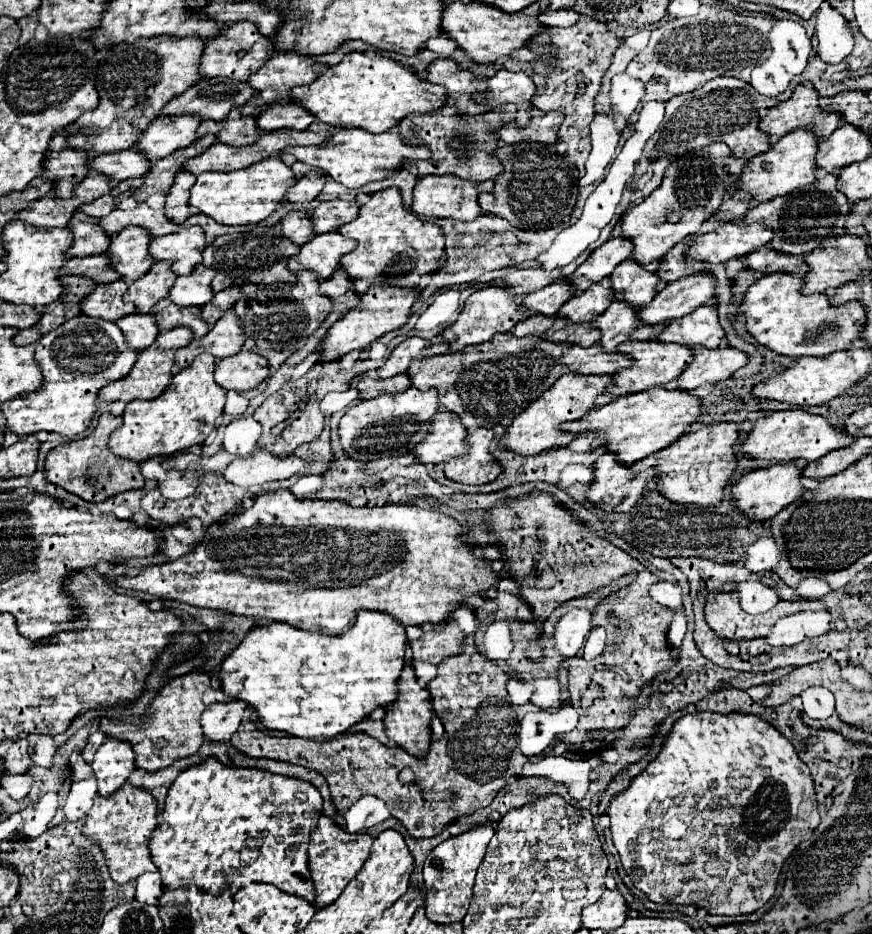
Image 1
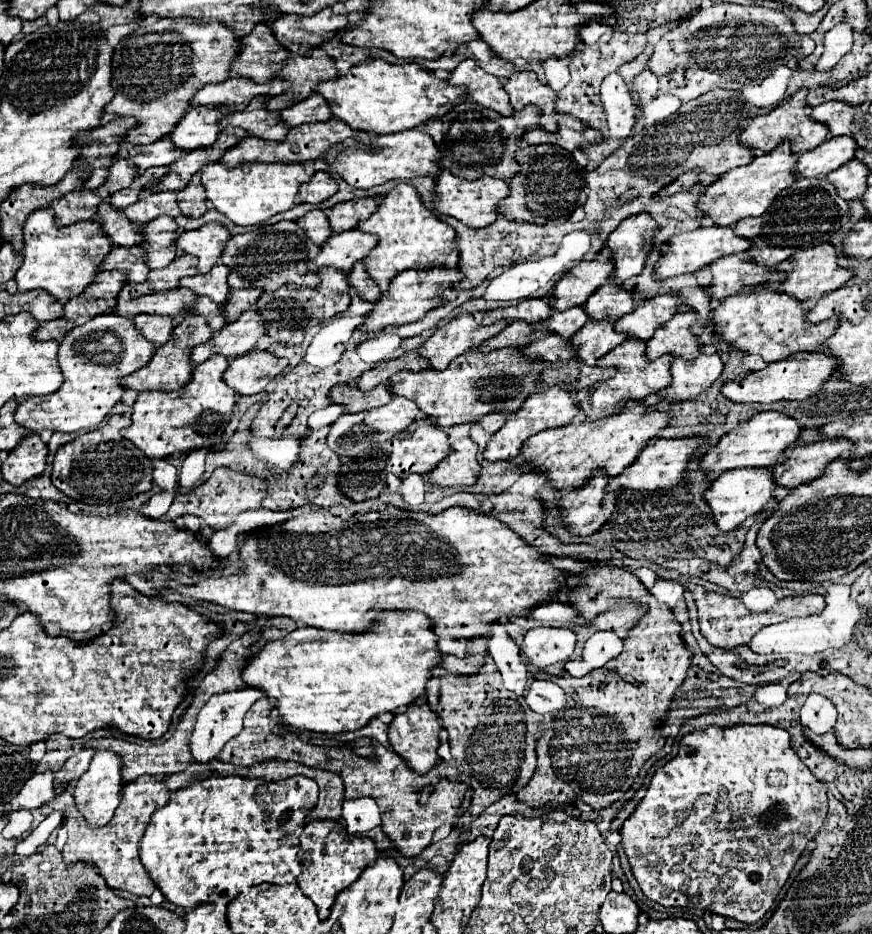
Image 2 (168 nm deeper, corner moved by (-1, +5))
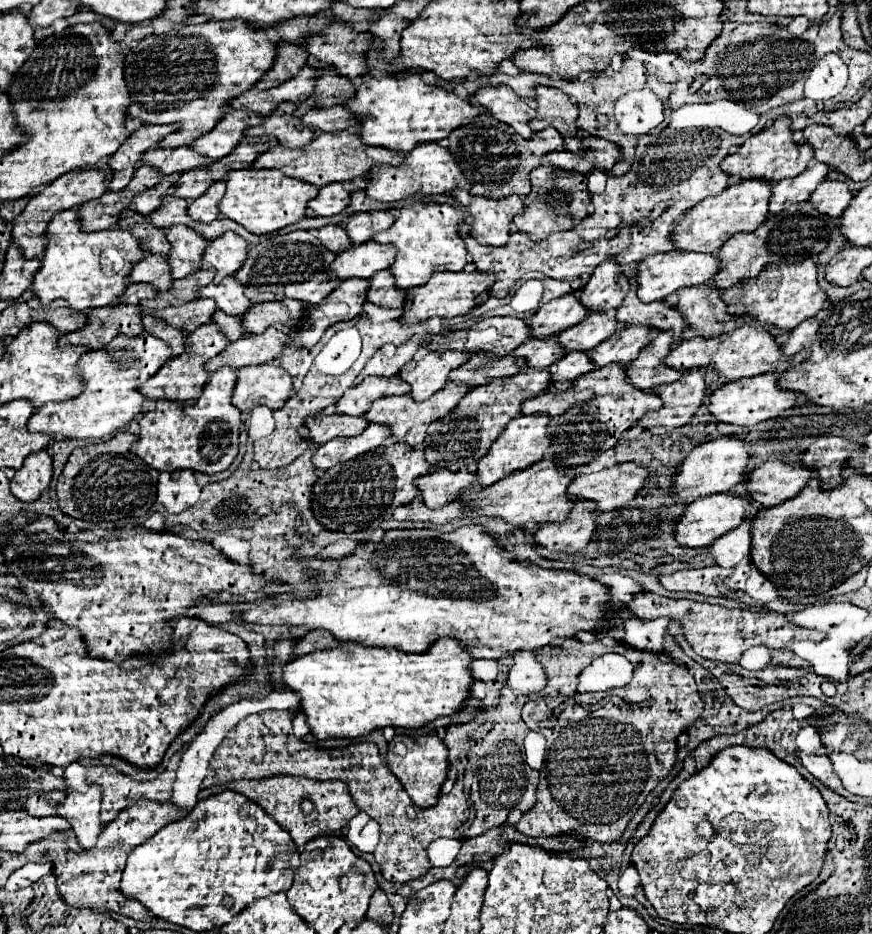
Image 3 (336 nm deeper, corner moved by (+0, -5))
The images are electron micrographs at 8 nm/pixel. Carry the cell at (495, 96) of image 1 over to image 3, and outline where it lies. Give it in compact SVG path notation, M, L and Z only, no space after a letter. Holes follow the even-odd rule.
M538 85L534 89L536 97L536 117L530 121L532 131L540 131L546 127L554 127L560 133L570 133L578 135L576 127L576 117L578 117L578 107L564 95L560 89Z

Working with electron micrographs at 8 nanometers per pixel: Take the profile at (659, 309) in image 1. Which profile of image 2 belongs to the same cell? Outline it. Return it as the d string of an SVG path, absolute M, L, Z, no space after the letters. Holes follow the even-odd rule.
M675 293L659 295L655 299L641 301L635 311L615 321L615 331L641 341L651 339L657 327L667 323L681 309L681 299Z

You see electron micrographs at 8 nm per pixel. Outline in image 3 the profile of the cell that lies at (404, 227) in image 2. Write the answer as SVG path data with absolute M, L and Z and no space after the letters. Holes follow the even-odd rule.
M416 201L400 209L400 217L392 223L390 229L374 235L374 241L390 243L398 249L398 255L388 269L396 279L396 289L422 285L438 271L462 271L462 267L468 263L464 241L458 235L458 223L462 219L464 213L452 205Z

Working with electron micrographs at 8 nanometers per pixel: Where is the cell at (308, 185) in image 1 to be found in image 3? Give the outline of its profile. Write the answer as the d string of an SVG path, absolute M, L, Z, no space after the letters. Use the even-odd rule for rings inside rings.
M330 183L320 187L320 193L308 203L314 215L336 215L350 203L350 193L342 187L342 183Z

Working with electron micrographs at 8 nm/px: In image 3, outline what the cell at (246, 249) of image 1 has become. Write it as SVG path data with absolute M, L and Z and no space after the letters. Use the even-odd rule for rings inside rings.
M290 231L284 235L274 235L272 247L270 247L270 241L252 245L244 265L232 277L244 285L246 297L254 303L290 297L290 299L302 301L304 305L318 305L340 283L328 277L326 273L334 257L336 255L332 251L320 245L318 237L312 231ZM328 279L330 279L330 285L320 285L322 281L328 281Z

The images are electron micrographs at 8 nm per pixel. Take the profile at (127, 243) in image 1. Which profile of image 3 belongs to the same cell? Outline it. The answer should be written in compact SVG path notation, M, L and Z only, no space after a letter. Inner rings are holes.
M186 225L168 227L164 229L164 235L170 243L170 251L168 251L170 275L174 279L180 279L198 271L202 261L202 249L208 245L208 241Z

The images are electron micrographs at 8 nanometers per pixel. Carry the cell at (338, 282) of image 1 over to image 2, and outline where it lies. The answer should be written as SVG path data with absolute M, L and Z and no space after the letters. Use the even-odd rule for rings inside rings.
M361 261L355 263L355 267L353 267L353 271L347 275L347 279L349 279L351 289L357 291L361 299L367 299L367 301L377 301L377 299L379 299L381 291L379 291L379 287L377 287L377 283L367 275L365 263L361 263Z

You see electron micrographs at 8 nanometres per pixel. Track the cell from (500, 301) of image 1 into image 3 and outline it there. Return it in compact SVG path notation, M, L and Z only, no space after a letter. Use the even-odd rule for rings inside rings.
M430 351L422 359L406 363L398 375L412 385L410 395L418 401L424 401L440 391L446 385L450 371L458 369L468 357L470 353L466 351Z

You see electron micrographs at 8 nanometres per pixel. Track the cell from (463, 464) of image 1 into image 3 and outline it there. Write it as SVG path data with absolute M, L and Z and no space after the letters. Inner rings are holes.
M466 467L460 471L436 469L434 473L418 477L416 487L420 489L420 495L426 507L438 509L458 499L458 495L474 481L476 481L476 473L470 473Z

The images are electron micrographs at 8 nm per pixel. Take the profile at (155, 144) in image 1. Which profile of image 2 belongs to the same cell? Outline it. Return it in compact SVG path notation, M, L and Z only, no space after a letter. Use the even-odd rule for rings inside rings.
M191 107L177 123L169 139L185 151L211 147L211 143L215 143L221 133L219 121L229 113L231 111L225 107Z

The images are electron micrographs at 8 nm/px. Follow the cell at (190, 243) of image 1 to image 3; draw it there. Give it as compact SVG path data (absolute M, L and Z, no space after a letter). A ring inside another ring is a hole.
M226 231L224 235L208 241L208 247L202 253L202 261L204 265L216 269L214 283L222 281L228 275L234 275L242 267L248 247L250 245L232 231Z

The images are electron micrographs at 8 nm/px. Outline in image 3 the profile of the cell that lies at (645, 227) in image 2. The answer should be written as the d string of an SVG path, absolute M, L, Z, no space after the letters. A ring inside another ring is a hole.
M610 257L594 269L592 277L582 289L580 299L592 311L614 311L620 307L628 291L630 281L622 273L622 267L616 263L616 259Z

